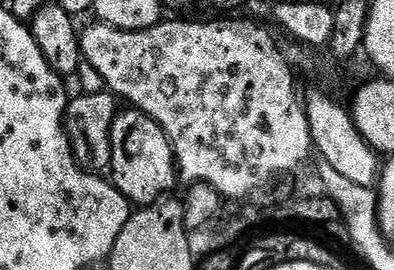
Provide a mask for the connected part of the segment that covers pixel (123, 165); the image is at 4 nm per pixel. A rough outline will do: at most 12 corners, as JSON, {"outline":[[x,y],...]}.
{"outline":[[132,107],[110,131],[111,180],[134,206],[179,185],[163,127]]}

